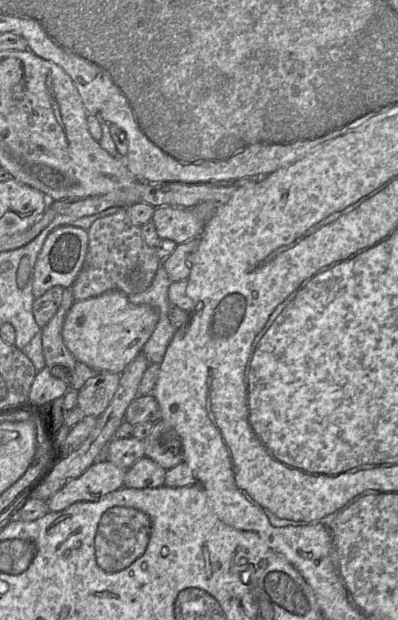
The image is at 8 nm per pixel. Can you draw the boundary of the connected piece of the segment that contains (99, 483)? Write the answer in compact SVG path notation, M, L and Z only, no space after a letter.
M108 460L96 461L47 501L49 511L59 512L76 502L94 502L120 489L124 486L126 470Z

